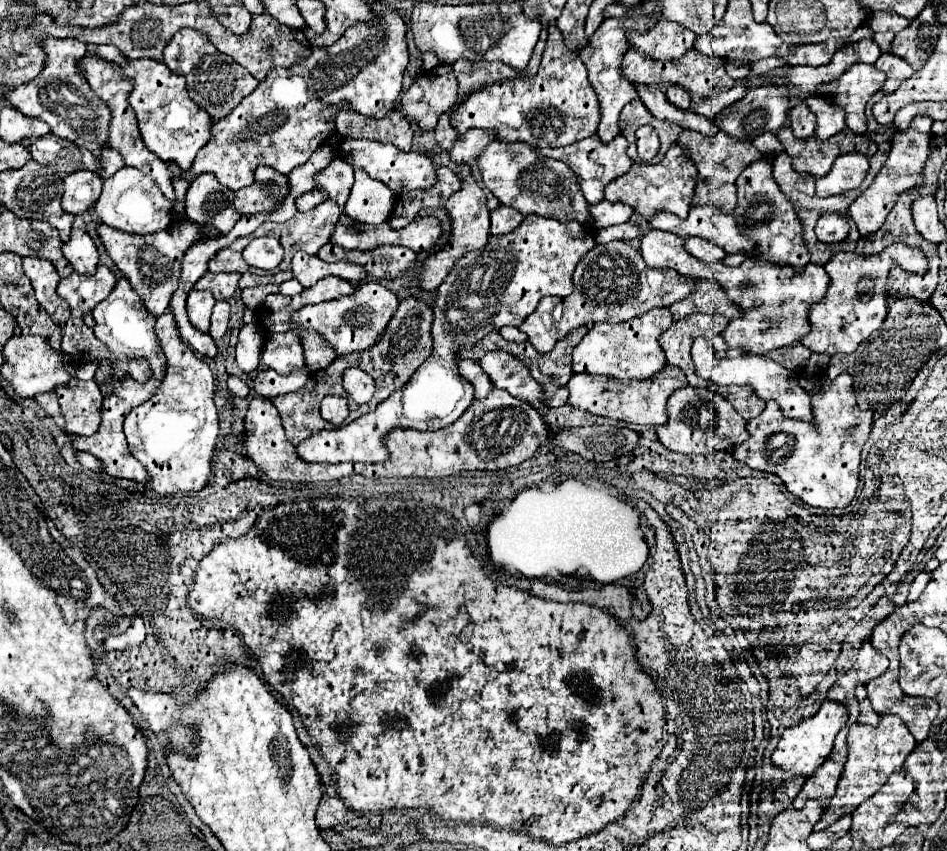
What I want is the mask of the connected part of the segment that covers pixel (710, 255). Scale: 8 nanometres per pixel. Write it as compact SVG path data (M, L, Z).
M701 237L685 239L685 251L703 263L717 263L717 261L723 261L725 257L725 251L719 245L705 241Z

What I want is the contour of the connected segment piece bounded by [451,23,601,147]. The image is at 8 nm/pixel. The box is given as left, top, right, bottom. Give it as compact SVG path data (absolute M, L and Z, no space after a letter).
M549 23L547 31L549 39L539 73L531 79L501 81L473 93L451 115L451 125L459 131L459 135L467 129L481 127L497 133L503 141L525 141L533 147L565 147L597 133L601 109L597 95L587 81L587 69L577 53L565 47L555 23Z

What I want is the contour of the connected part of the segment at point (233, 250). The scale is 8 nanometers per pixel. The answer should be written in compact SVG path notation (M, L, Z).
M249 235L249 237L241 237L241 239L237 239L233 245L225 247L225 251L219 251L219 253L209 261L209 271L211 271L211 273L223 273L223 271L229 271L229 273L245 273L245 271L251 271L251 273L255 275L267 275L268 271L249 267L249 265L243 261L241 251L247 247L249 241L251 241L251 235Z

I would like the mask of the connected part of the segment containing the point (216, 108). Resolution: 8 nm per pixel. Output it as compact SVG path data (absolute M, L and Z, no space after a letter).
M189 27L173 35L173 41L169 41L163 51L163 61L173 73L183 75L187 79L189 97L197 101L199 107L205 109L215 121L229 115L241 103L241 99L247 97L259 83L249 71L245 71L245 67L229 59L229 55L217 51L217 47L209 43L209 37Z

